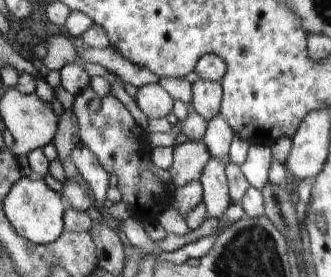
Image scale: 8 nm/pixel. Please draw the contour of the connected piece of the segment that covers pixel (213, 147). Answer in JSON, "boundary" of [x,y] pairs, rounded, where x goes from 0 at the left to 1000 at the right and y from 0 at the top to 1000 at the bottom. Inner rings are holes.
{"boundary":[[[662,412],[628,440],[610,513],[628,534],[631,556],[683,603],[698,585],[692,574],[692,523],[704,495],[701,462]]]}

